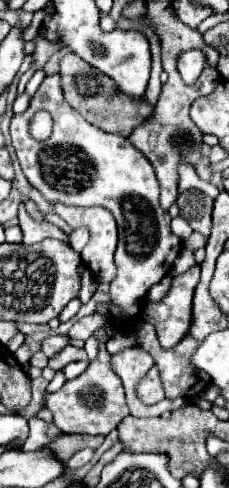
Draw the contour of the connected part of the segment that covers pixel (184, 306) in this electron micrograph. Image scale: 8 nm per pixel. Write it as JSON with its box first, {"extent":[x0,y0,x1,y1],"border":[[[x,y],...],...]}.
{"extent":[142,266,200,350],"border":[[[192,266],[188,272],[174,276],[168,294],[160,302],[150,302],[142,310],[142,318],[156,328],[160,346],[170,350],[190,330],[190,310],[194,298],[194,286],[200,280],[200,266]]]}

